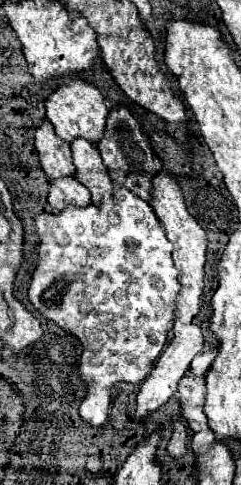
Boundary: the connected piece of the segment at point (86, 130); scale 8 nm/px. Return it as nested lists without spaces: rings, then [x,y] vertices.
[[[82,78],[70,80],[66,86],[60,86],[56,92],[52,92],[46,100],[46,118],[54,126],[56,136],[60,136],[66,142],[72,142],[76,138],[86,138],[90,144],[98,144],[102,140],[108,108],[104,104],[104,98],[98,88],[84,82]]]

